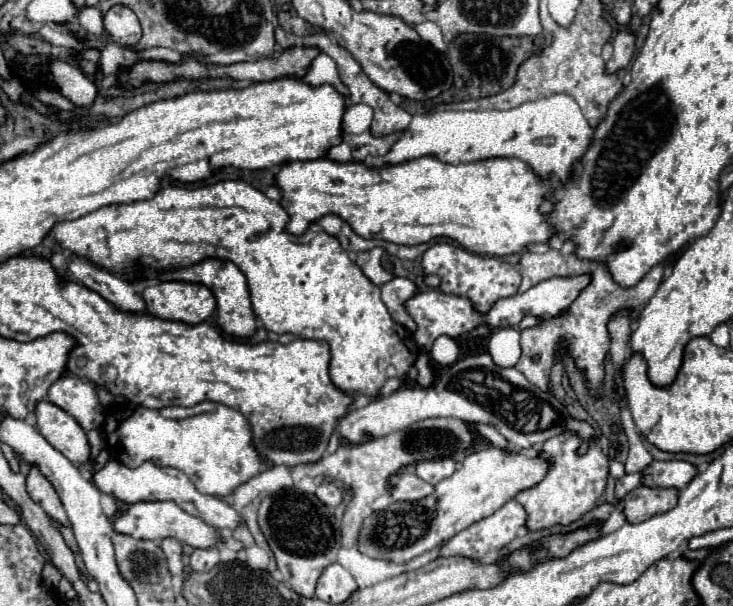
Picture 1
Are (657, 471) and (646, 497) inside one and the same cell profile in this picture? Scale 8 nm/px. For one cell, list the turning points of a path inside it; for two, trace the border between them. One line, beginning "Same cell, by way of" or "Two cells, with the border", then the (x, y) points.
Two cells, with the border (642, 483), (643, 485), (651, 487), (674, 487), (677, 488), (679, 491)

